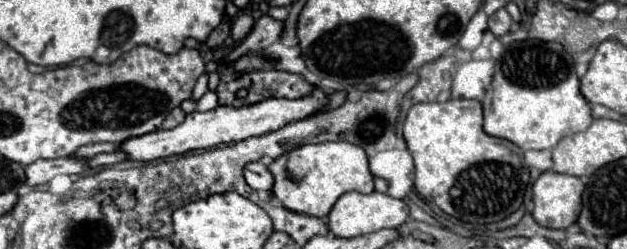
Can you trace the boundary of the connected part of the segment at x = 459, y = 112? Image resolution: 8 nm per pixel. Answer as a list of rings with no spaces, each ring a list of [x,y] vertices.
[[[493,60],[461,64],[449,92],[451,100],[415,104],[403,124],[407,150],[415,162],[415,190],[445,214],[469,224],[499,222],[511,216],[521,206],[529,182],[529,168],[523,160],[483,130],[479,100],[483,100],[493,72]]]

